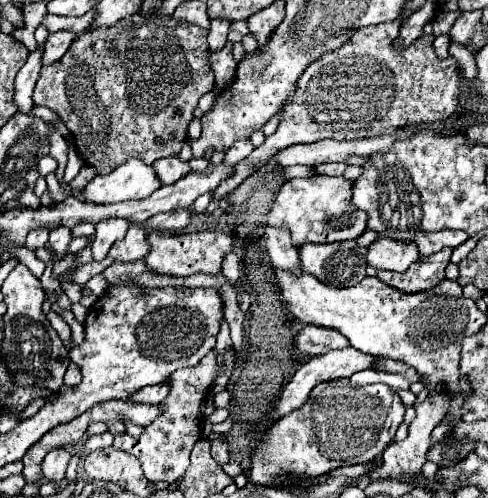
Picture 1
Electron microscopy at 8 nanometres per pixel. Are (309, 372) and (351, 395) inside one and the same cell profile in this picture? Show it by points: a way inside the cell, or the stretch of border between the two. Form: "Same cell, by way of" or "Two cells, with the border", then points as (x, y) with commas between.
Two cells, with the border (274, 422), (303, 406), (308, 401), (314, 386), (340, 378), (350, 379)

